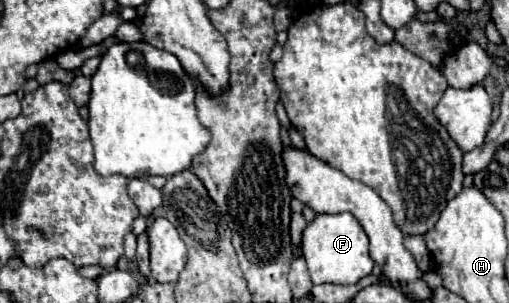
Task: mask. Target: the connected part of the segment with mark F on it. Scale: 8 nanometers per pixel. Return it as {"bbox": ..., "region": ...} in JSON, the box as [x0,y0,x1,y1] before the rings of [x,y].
{"bbox":[301,214,373,284],"region":[[[317,214],[313,222],[307,224],[303,230],[303,242],[301,242],[303,258],[307,260],[307,268],[311,274],[313,284],[357,284],[361,278],[369,276],[373,270],[373,260],[369,256],[369,238],[361,224],[351,214]]]}

